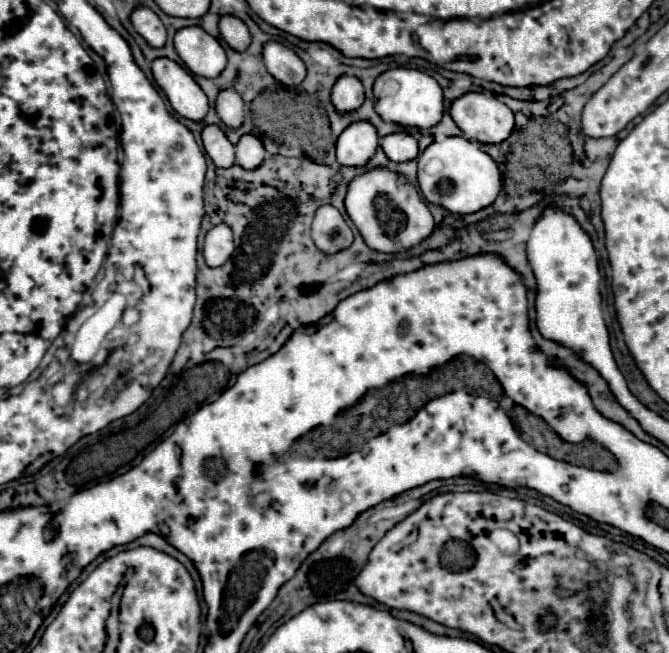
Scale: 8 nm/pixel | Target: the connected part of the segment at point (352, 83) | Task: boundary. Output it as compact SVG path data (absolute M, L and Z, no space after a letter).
M340 77L332 87L332 105L344 115L360 109L364 103L364 87L356 77Z

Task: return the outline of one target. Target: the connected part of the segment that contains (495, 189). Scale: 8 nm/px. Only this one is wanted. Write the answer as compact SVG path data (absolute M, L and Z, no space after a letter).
M442 137L418 157L418 185L428 203L456 215L476 213L494 203L502 189L502 177L494 159L464 137Z

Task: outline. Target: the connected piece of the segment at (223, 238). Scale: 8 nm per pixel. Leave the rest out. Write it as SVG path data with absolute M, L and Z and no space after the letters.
M228 225L212 227L204 239L204 249L202 249L206 265L220 267L230 259L232 253L234 253L234 243L232 243L232 231L228 229Z

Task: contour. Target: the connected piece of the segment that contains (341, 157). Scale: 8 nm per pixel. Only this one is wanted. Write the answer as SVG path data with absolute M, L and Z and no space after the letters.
M368 121L352 123L338 137L336 157L342 167L364 167L378 147L378 133Z

